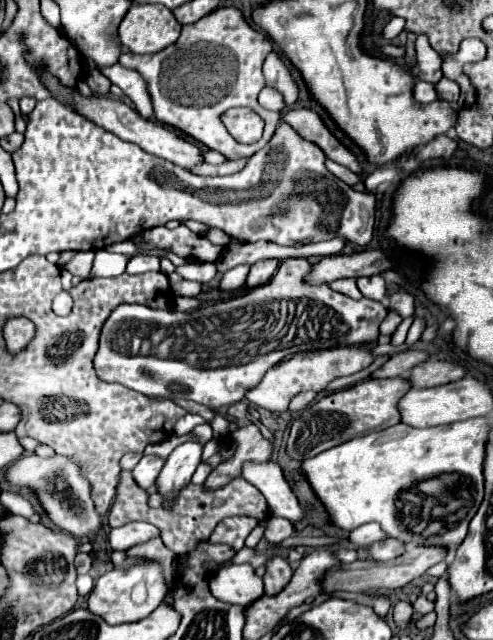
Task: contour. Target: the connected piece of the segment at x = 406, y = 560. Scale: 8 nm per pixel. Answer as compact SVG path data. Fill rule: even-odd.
M409 544L407 552L395 560L389 562L353 562L345 564L343 570L331 570L325 578L325 590L327 592L365 592L371 588L403 588L405 584L413 582L415 578L423 576L427 568L431 568L437 562L443 562L447 558L449 550L445 546L415 546ZM339 574L339 576L337 576Z

